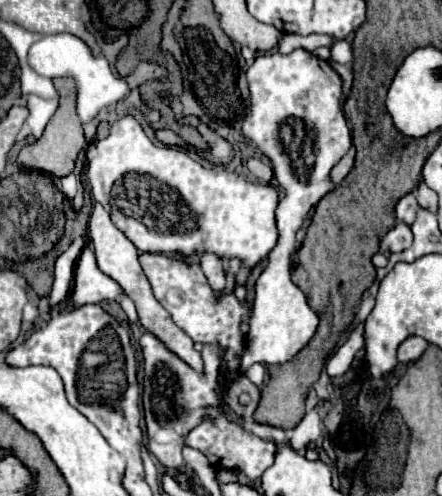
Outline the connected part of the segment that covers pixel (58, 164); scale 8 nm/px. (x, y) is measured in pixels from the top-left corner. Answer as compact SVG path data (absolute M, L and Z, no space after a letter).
M56 78L54 80L56 90L60 94L60 106L56 110L56 114L50 118L44 134L32 142L26 144L20 154L18 154L18 164L26 166L26 168L34 168L34 170L42 170L54 176L66 176L72 172L76 156L82 148L86 148L86 140L84 140L84 132L82 132L82 122L76 114L76 84L74 78Z

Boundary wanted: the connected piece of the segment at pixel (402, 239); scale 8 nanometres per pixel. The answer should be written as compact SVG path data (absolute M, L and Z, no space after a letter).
M398 222L384 238L382 238L382 246L390 252L402 252L412 244L412 232L408 224Z

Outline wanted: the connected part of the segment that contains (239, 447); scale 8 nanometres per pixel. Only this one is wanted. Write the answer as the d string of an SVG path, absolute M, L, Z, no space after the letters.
M210 406L202 418L202 422L190 430L190 434L186 436L186 446L192 446L196 450L200 450L214 468L218 470L240 470L244 476L256 480L264 474L264 470L274 464L274 452L276 452L276 444L270 440L262 440L256 434L250 434L248 430L244 430L240 424L230 422L228 414L224 412L222 406Z

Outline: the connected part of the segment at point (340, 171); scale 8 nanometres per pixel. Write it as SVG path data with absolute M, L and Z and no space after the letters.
M350 148L348 154L346 154L346 156L332 168L332 172L330 172L330 180L332 180L334 184L340 184L340 182L346 178L346 174L350 172L352 164L354 164L354 148Z

